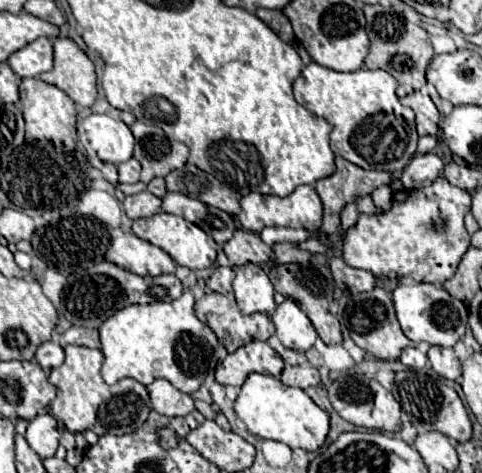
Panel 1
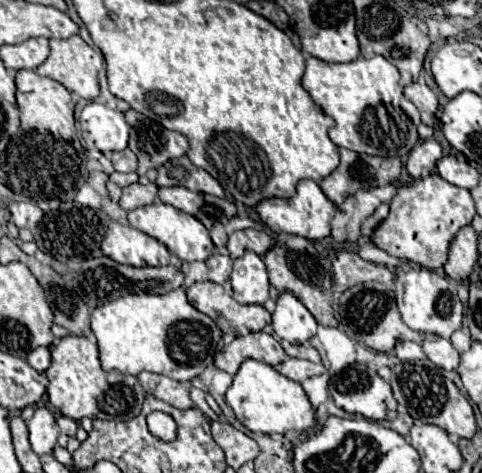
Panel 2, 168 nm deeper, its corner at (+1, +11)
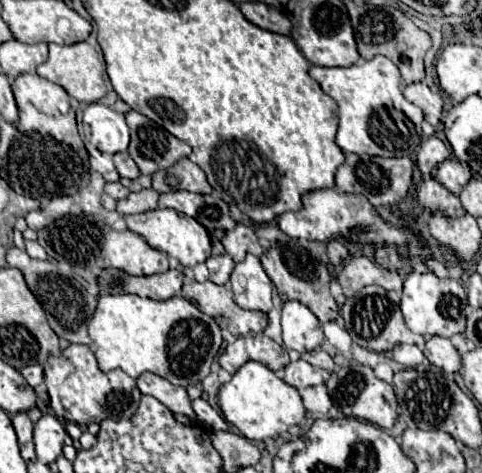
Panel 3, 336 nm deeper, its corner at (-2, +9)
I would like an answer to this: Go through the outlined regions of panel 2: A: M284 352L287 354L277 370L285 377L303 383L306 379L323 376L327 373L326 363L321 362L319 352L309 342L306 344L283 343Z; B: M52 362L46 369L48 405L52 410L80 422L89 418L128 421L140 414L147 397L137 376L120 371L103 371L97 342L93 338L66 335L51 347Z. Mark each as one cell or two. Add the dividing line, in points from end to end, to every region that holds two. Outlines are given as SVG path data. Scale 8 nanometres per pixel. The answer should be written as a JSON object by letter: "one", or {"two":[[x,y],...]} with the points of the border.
{"A":{"two":[[287,356],[304,358],[320,362]]},"B":"one"}

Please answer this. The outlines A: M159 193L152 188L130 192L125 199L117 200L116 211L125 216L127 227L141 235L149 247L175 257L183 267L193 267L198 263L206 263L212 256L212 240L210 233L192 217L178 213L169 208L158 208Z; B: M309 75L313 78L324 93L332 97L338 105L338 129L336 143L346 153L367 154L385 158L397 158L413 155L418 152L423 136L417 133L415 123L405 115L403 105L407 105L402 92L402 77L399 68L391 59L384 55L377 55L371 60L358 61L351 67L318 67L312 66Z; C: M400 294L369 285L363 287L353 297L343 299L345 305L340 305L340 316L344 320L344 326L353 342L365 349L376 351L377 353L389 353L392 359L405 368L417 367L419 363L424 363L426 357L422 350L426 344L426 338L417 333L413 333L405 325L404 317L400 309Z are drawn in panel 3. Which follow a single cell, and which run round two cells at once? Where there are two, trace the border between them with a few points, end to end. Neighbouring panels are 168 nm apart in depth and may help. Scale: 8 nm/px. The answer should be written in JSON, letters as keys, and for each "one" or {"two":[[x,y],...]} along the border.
{"A":{"two":[[158,208],[141,212],[125,216]]},"B":"one","C":{"two":[[421,350],[414,344],[400,342],[389,353]]}}

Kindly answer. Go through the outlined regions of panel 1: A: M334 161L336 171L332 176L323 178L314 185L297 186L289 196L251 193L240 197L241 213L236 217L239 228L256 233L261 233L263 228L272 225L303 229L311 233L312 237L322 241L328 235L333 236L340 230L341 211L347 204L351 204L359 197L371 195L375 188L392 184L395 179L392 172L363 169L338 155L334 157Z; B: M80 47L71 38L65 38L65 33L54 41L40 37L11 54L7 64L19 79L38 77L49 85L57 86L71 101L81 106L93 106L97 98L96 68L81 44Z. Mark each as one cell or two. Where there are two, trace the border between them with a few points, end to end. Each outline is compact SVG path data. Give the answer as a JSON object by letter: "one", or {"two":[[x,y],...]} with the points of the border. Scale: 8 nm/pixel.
{"A":{"two":[[314,185],[313,187],[322,208],[321,228],[327,235]]},"B":{"two":[[53,41],[52,68],[48,71],[43,71],[37,76]]}}

